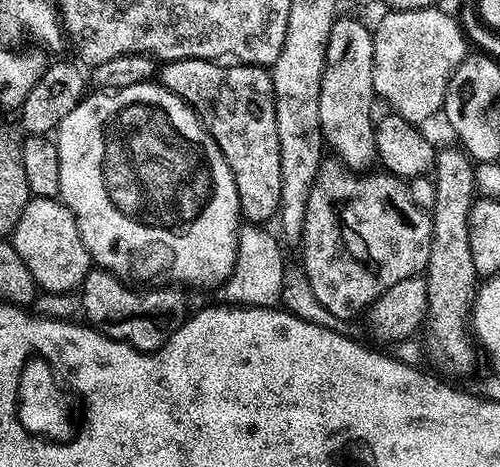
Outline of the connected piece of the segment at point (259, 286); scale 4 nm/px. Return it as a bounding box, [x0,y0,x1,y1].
[220,224,288,308]

